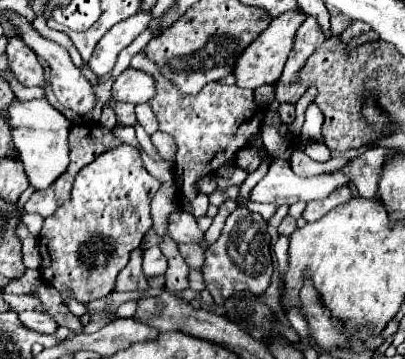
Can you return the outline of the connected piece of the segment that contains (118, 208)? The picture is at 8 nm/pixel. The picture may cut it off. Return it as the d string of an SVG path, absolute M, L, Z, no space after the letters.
M122 143L120 147L102 153L102 157L98 157L94 163L86 165L74 179L68 205L64 203L62 207L56 209L52 217L44 219L44 227L40 231L42 265L38 269L42 279L48 285L56 287L58 293L64 293L66 289L72 291L78 303L86 303L110 295L116 287L118 273L130 261L130 253L140 247L144 233L152 227L150 201L158 189L160 189L160 181L156 181L144 169L140 153L132 145Z

